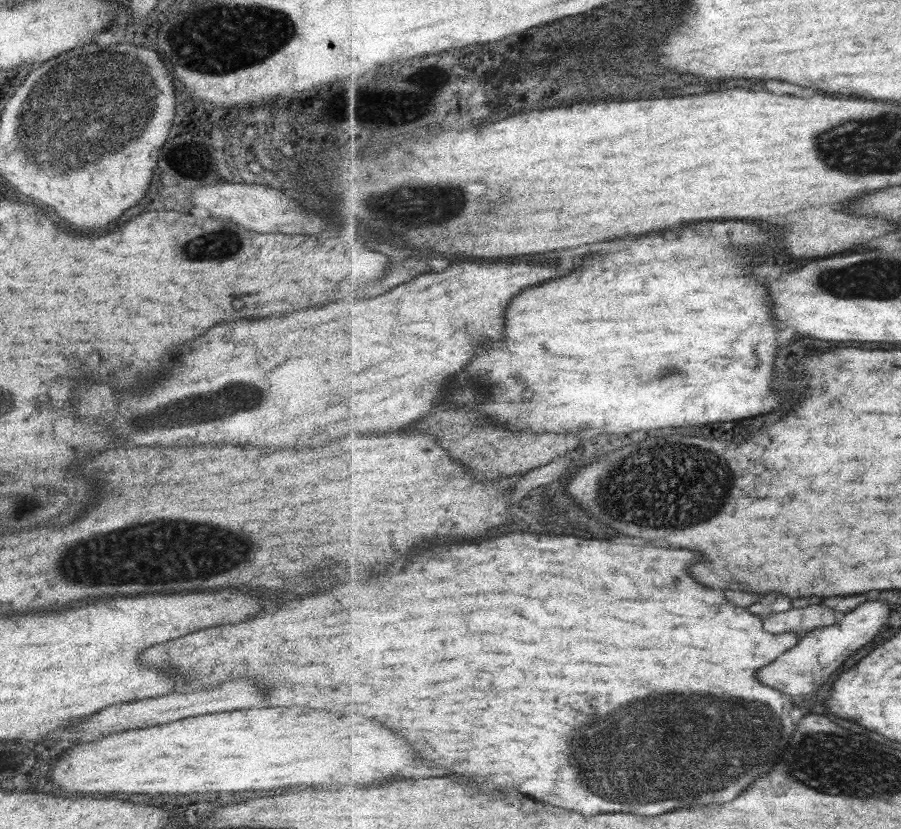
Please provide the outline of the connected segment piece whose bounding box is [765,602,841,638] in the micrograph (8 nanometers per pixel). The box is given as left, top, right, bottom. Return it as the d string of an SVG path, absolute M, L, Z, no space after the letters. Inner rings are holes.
M820 602L787 612L771 614L765 626L771 634L795 633L799 635L799 638L803 638L815 629L837 623L840 617L837 609Z

